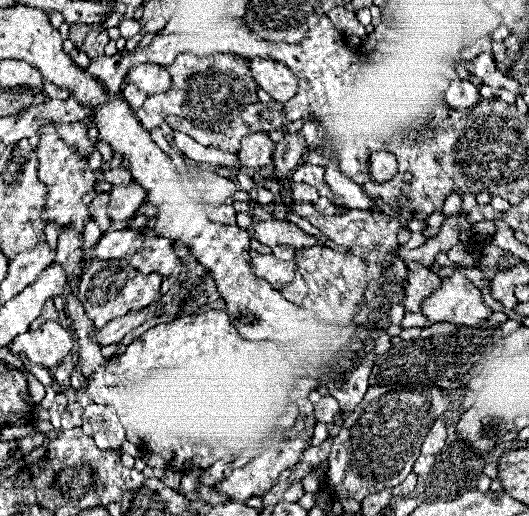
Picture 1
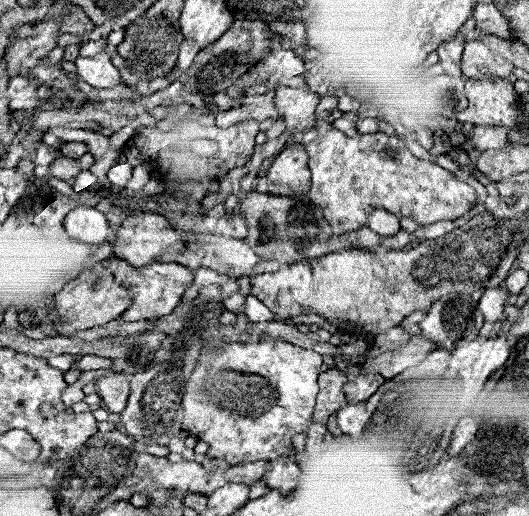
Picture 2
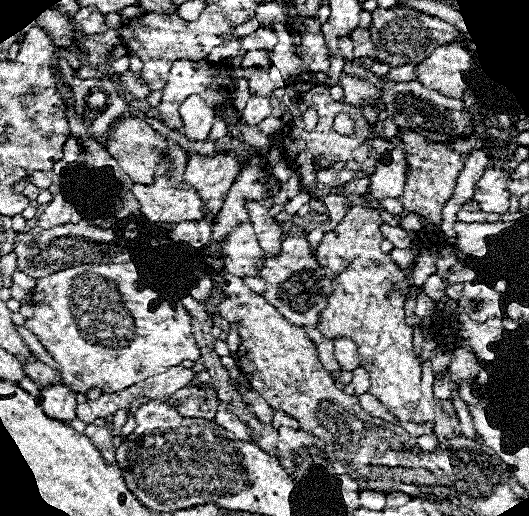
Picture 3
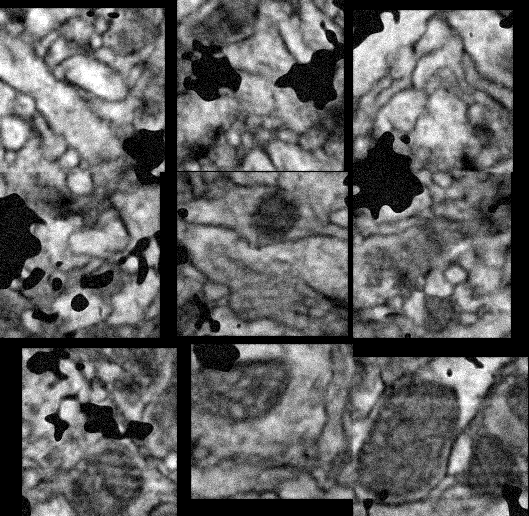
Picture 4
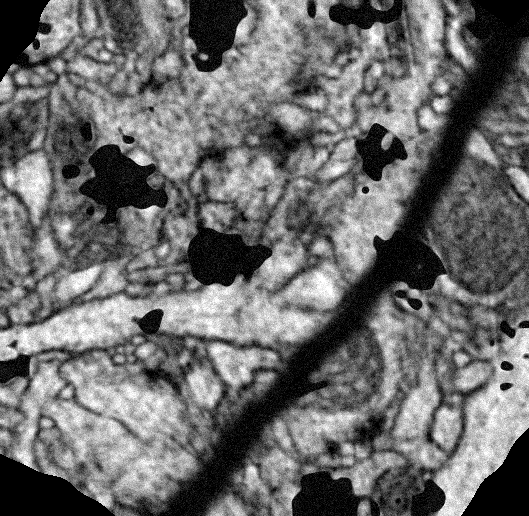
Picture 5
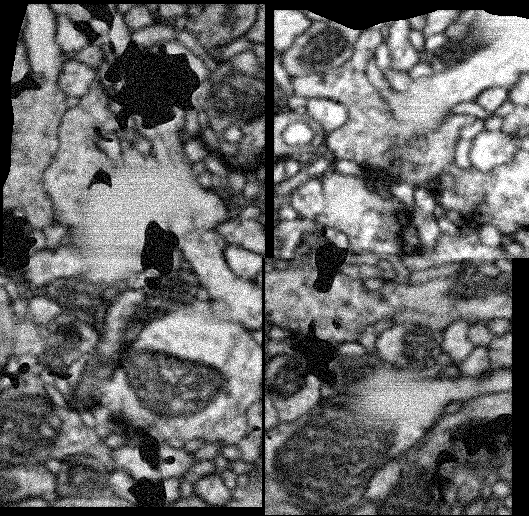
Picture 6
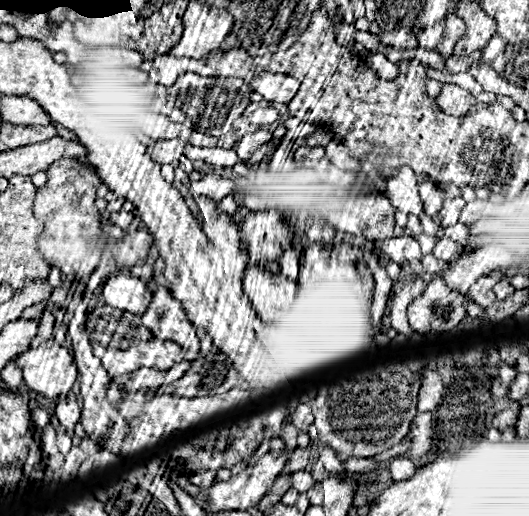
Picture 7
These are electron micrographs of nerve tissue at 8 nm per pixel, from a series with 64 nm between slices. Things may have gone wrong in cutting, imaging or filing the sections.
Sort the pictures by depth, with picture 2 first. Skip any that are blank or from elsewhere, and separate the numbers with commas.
2, 3, 4, 6, 5, 7, 1

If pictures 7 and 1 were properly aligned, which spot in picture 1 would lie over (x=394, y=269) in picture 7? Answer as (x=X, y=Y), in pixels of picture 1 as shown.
(x=402, y=273)

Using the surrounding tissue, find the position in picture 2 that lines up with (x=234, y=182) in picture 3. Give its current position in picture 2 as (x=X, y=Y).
(x=171, y=227)

